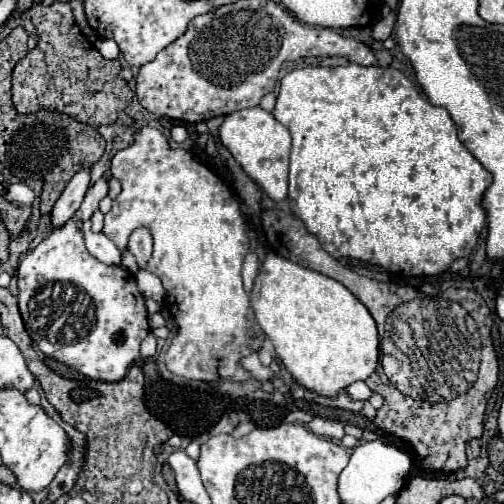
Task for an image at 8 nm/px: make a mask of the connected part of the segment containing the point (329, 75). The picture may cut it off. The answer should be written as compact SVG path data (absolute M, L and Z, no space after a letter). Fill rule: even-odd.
M338 66L338 68L302 68L292 70L282 78L280 94L276 98L274 118L284 124L292 134L292 154L289 161L288 202L294 216L298 216L308 232L312 232L322 248L330 252L334 258L354 258L368 264L382 266L388 272L404 274L404 276L436 276L450 268L450 264L458 258L464 258L472 252L478 242L478 236L486 224L486 210L482 206L484 192L492 184L492 174L466 150L466 146L456 136L456 126L446 108L432 106L426 98L422 98L416 86L396 68L378 68L378 66Z

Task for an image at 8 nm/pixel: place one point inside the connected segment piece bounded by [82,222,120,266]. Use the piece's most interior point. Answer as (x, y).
(98, 245)

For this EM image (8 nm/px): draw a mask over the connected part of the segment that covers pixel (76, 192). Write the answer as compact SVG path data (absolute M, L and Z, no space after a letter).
M82 168L70 182L68 186L64 188L62 196L58 198L58 204L54 206L54 212L50 216L52 220L52 226L58 228L62 226L66 220L70 220L74 216L74 212L80 208L88 188L90 188L90 174L92 174L92 168Z

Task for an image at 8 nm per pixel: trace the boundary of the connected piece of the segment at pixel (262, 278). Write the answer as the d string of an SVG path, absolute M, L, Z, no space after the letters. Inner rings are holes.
M270 252L262 262L250 292L250 308L286 370L316 394L336 396L348 384L366 380L378 366L380 340L368 308L340 282L302 268L276 252Z

